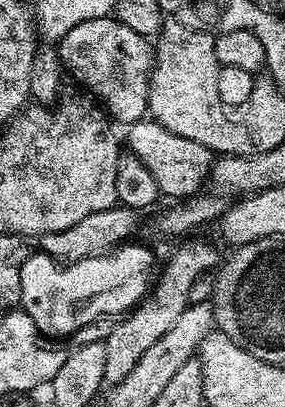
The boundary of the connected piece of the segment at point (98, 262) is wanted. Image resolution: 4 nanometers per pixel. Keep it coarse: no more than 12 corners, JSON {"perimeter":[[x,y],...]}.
{"perimeter":[[146,245],[61,265],[31,252],[20,308],[43,338],[125,315],[154,288]]}

